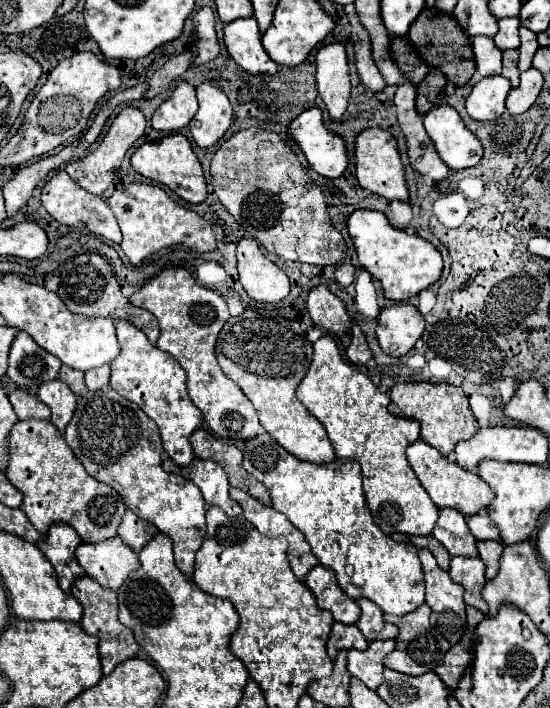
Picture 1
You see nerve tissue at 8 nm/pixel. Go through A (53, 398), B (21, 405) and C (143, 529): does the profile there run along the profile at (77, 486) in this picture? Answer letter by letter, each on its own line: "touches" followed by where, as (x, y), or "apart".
A: touches (55, 427)
B: touches (35, 419)
C: touches (120, 521)

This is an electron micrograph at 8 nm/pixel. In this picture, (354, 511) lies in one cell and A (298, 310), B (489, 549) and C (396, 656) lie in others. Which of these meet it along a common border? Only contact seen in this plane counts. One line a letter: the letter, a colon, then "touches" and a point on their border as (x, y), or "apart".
A: touches (294, 455)
B: apart
C: touches (404, 613)

